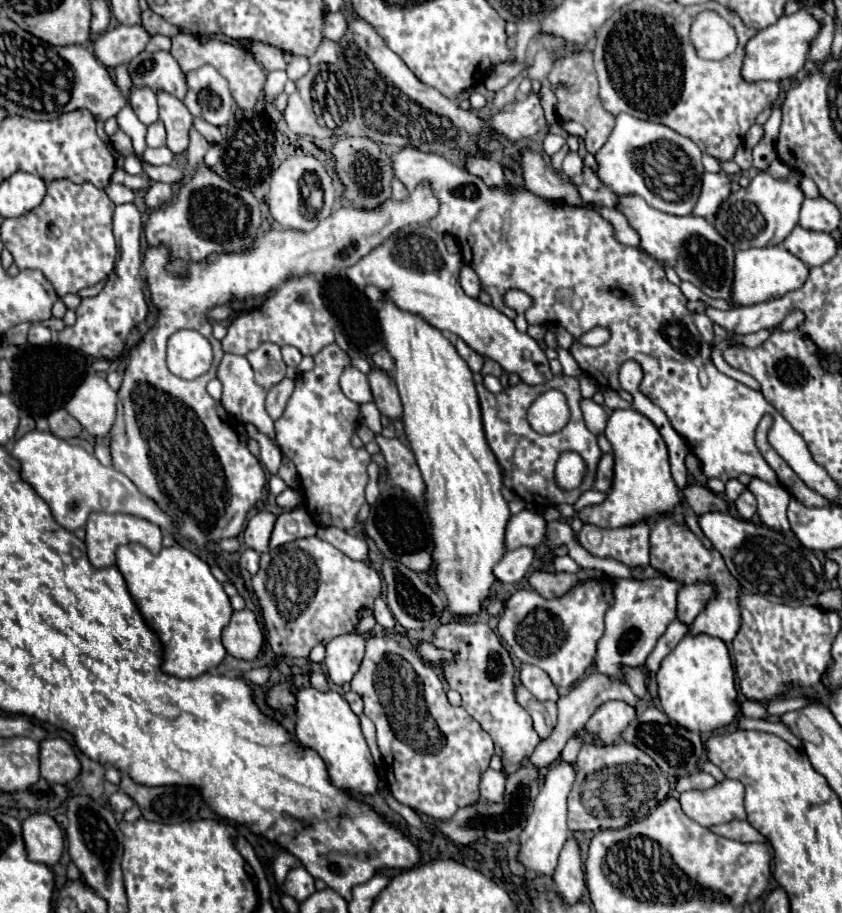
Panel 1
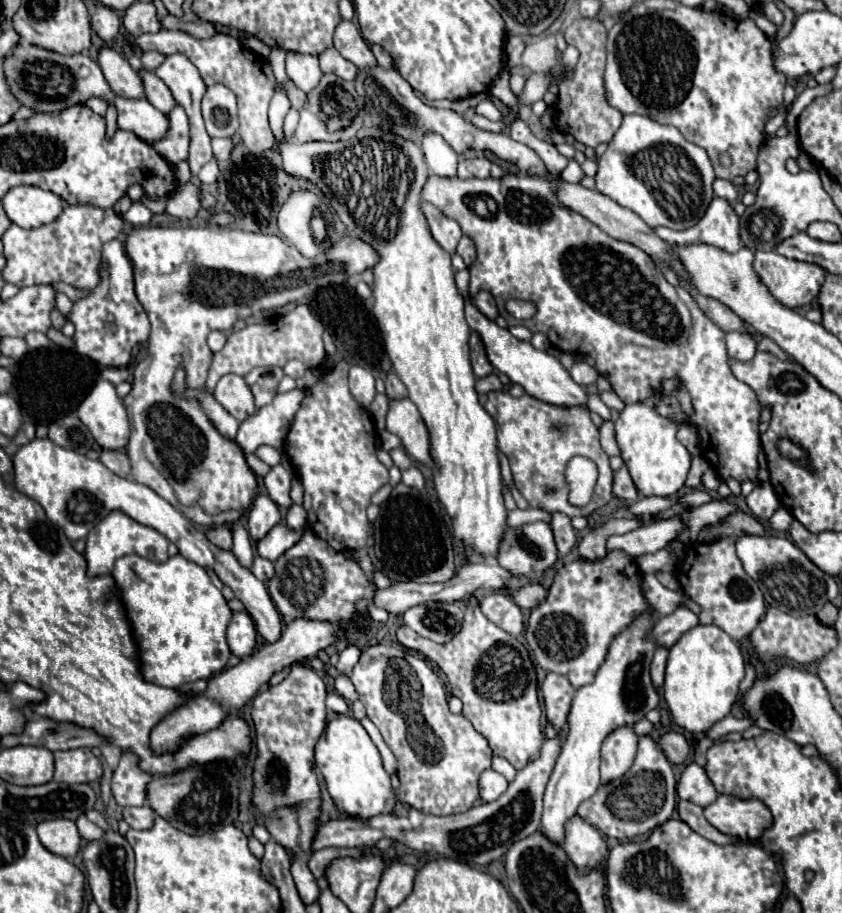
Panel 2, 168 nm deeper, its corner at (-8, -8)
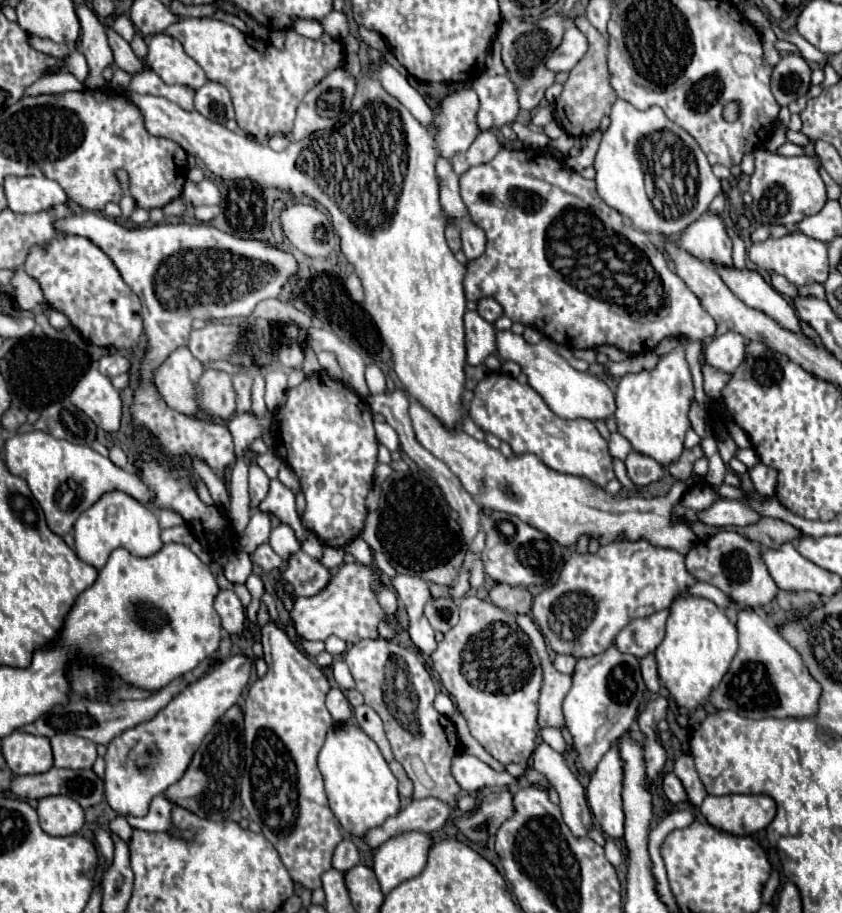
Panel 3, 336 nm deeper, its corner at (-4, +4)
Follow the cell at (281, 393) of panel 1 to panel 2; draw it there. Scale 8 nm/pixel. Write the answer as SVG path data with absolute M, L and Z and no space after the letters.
M292 389L288 393L276 395L266 407L260 407L256 415L250 415L240 423L236 443L244 453L254 453L260 445L270 445L280 449L288 435L294 413L304 399L304 391Z

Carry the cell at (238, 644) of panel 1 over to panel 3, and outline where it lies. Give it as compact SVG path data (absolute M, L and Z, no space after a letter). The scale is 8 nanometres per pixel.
M232 589L220 591L214 599L214 609L218 611L220 619L222 619L222 627L230 633L230 635L242 635L246 629L246 615L244 615L244 607L240 603L240 599L236 597L236 593Z

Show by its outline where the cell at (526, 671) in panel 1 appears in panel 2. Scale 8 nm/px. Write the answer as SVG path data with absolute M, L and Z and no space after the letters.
M548 673L542 683L542 693L548 721L552 723L552 727L556 727L556 731L562 731L574 697L574 687L568 683L566 675Z

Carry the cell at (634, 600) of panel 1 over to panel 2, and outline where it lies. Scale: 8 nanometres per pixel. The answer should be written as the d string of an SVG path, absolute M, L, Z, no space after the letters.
M654 613L640 615L630 629L620 633L612 641L608 657L598 669L596 679L590 685L580 687L572 699L572 707L568 713L568 735L546 785L542 813L542 833L558 845L564 843L564 823L576 813L578 805L584 799L592 797L600 787L598 767L600 747L604 739L620 727L634 727L634 723L646 717L648 711L658 709L660 705L660 697L650 681L650 661L656 645L644 639L654 619Z

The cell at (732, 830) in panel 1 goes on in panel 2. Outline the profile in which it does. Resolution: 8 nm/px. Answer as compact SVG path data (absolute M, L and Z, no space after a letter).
M678 801L678 815L684 823L688 823L696 833L700 833L702 837L718 843L718 845L726 845L726 843L740 843L736 837L730 837L730 835L724 835L720 833L718 829L714 829L706 819L704 819L704 813L698 805L690 803L690 801Z

